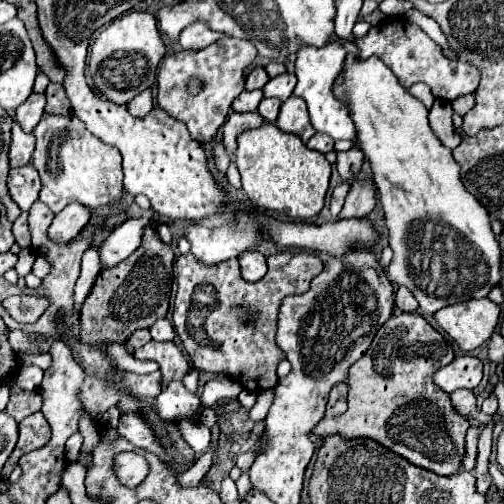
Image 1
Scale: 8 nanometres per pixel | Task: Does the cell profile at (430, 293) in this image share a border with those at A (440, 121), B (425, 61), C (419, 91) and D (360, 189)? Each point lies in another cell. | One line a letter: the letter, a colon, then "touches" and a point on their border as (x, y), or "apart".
A: touches (435, 133)
B: touches (382, 61)
C: touches (417, 99)
D: touches (375, 190)

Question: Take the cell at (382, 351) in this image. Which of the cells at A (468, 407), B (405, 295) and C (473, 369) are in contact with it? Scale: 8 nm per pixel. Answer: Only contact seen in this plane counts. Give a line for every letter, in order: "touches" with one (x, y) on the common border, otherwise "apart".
A: touches (454, 408)
B: touches (407, 312)
C: touches (434, 374)

